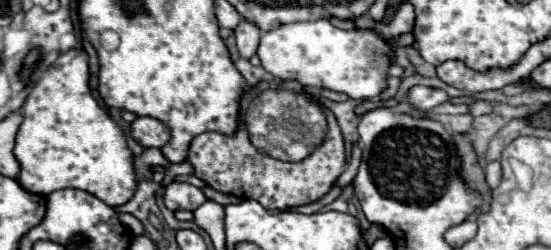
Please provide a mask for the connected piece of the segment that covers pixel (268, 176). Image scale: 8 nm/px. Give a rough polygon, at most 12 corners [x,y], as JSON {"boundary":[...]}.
{"boundary":[[340,130],[300,162],[234,136],[190,144],[194,174],[268,210],[312,204],[344,172]]}

